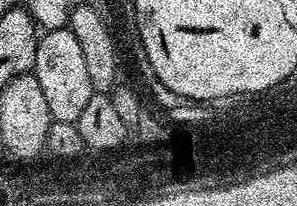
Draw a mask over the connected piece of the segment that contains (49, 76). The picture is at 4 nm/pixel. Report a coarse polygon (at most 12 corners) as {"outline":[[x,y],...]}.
{"outline":[[69,27],[39,36],[32,72],[53,120],[80,119],[95,89]]}

